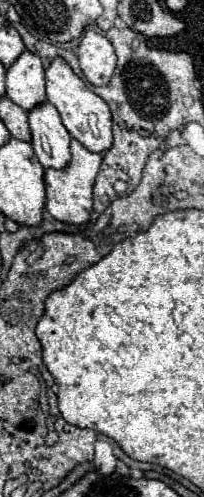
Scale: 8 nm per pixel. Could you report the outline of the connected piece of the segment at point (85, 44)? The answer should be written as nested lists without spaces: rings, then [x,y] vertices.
[[[85,31],[77,49],[79,55],[79,65],[89,83],[95,87],[105,87],[115,71],[115,51],[113,45],[105,39],[103,33],[99,31]]]

